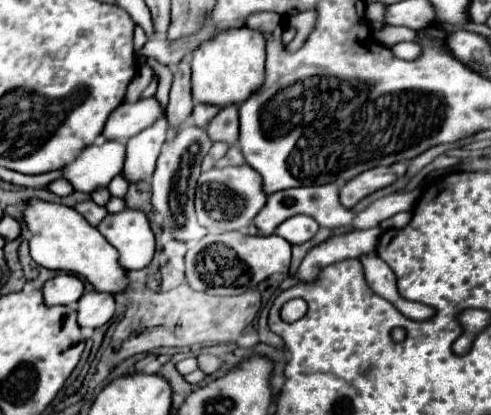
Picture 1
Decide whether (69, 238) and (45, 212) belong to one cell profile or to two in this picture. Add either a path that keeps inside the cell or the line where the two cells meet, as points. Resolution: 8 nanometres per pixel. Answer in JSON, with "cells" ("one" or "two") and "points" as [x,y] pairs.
{"cells":"one","points":[[57,226]]}

